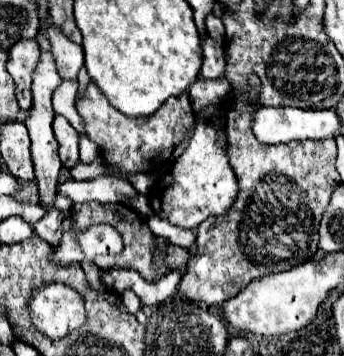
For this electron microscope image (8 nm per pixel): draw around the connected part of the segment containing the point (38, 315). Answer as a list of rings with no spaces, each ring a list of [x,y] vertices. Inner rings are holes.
[[[46,284],[30,300],[30,318],[48,338],[64,338],[84,324],[84,298],[64,284]]]

